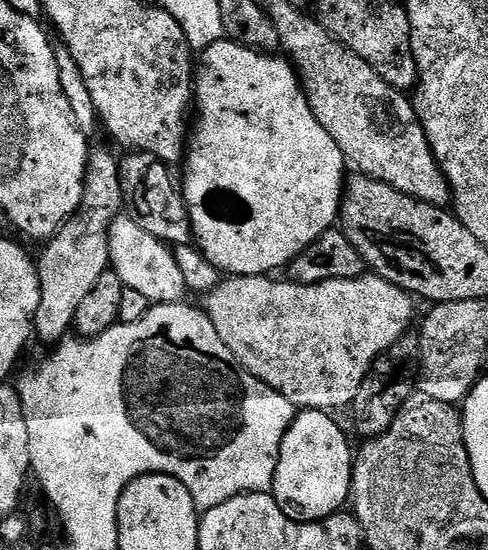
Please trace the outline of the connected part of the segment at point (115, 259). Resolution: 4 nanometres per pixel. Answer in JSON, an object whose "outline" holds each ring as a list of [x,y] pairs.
{"outline":[[[120,213],[112,221],[108,233],[108,249],[110,267],[120,277],[126,289],[136,289],[136,293],[144,293],[144,297],[148,297],[152,305],[180,303],[187,298],[184,273],[180,273],[173,250],[156,237],[152,237],[152,233],[144,233],[144,229],[140,229],[140,225],[136,225],[136,221],[132,221],[129,215]]]}

